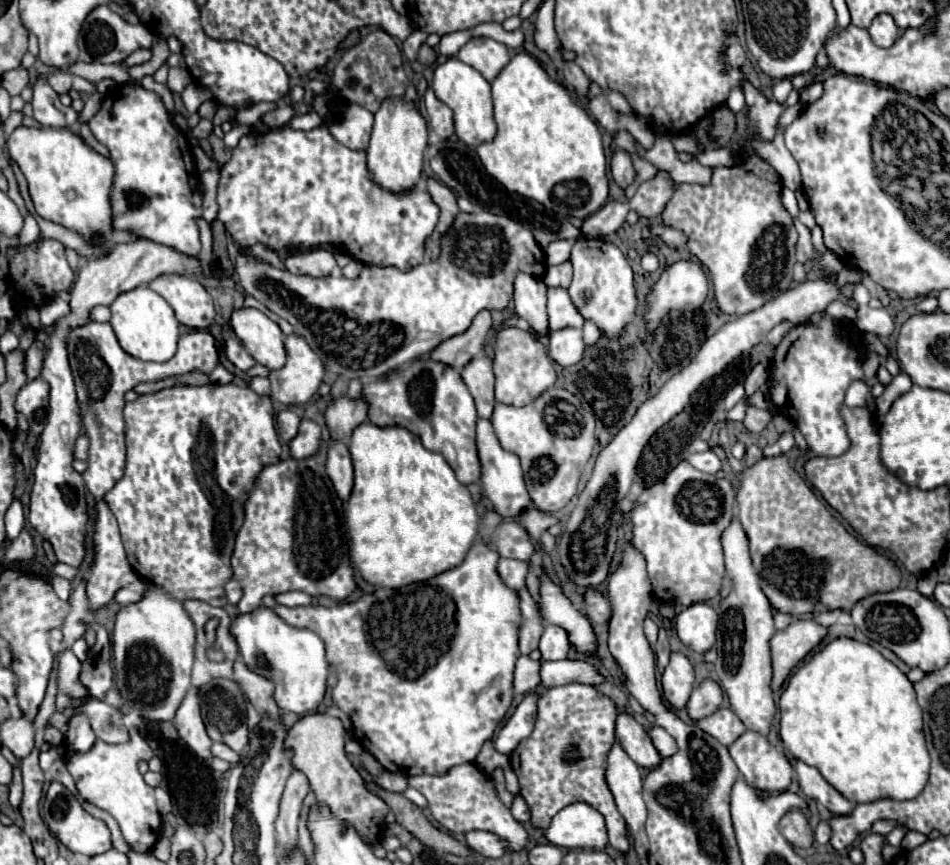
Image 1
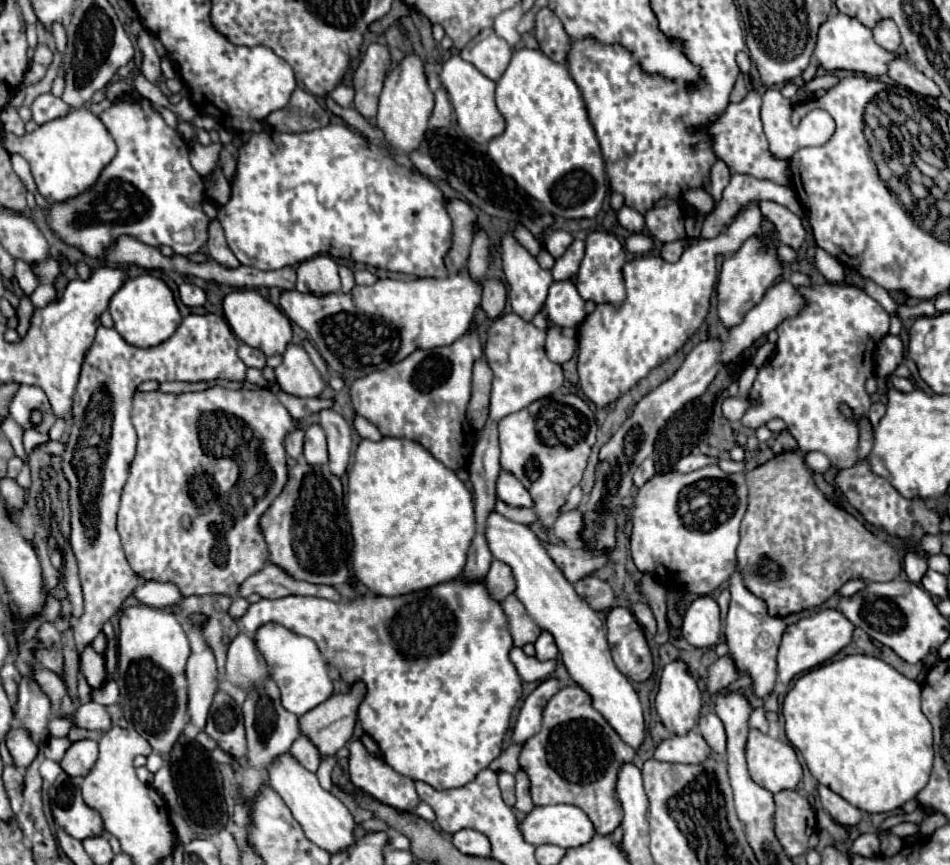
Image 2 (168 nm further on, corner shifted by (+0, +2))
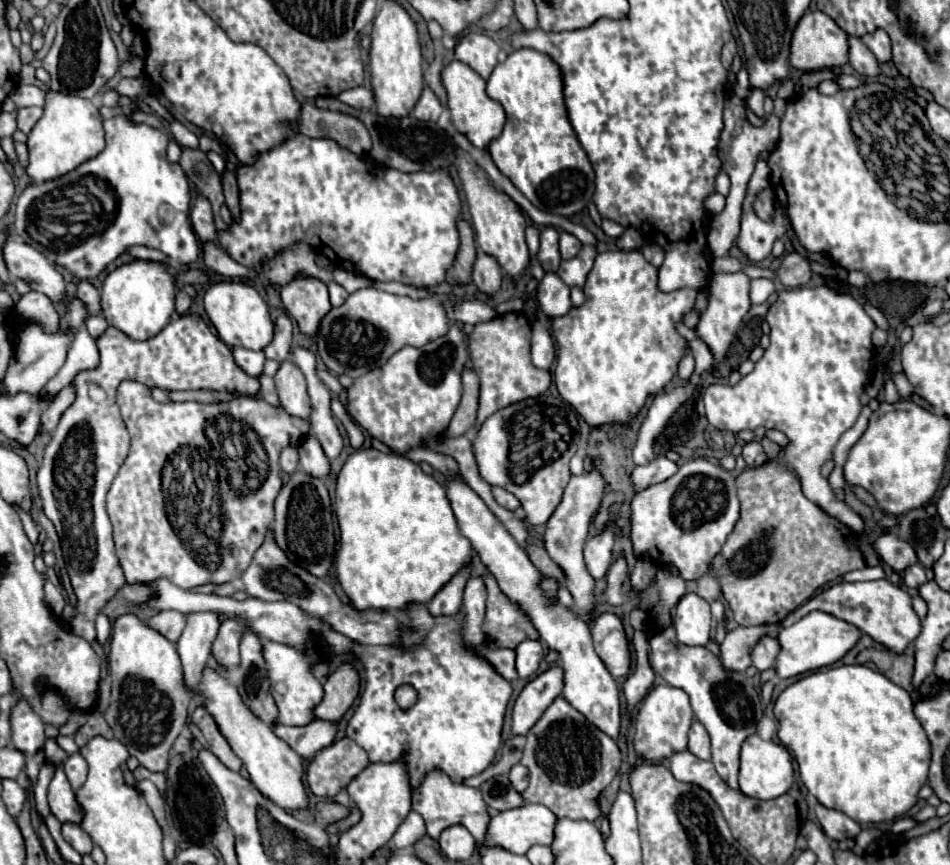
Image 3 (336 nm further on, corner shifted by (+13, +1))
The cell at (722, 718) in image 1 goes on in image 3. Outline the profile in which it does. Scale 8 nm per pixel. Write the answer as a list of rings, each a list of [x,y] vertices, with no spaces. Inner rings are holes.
[[[696,721],[688,733],[688,751],[700,759],[710,759],[710,737],[706,729]]]

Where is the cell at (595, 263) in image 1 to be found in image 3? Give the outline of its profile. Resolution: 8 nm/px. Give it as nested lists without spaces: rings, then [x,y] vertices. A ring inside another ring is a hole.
[[[584,245],[574,259],[564,259],[564,263],[560,263],[560,269],[558,269],[560,279],[570,287],[584,287],[584,281],[592,269],[594,257],[596,257],[596,249],[592,245]]]

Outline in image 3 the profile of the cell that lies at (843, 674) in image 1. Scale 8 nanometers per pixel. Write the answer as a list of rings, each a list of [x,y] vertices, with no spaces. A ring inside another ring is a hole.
[[[864,665],[820,669],[780,693],[774,705],[780,721],[778,737],[798,761],[806,789],[828,809],[842,811],[856,823],[884,823],[908,813],[918,803],[918,791],[928,783],[930,741],[914,717],[910,695]]]

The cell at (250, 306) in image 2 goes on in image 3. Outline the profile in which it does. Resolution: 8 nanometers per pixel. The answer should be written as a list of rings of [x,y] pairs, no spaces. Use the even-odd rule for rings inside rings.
[[[220,281],[206,289],[204,293],[204,309],[210,323],[216,327],[218,337],[230,347],[246,347],[246,349],[264,349],[274,337],[274,323],[268,313],[266,301],[260,293],[242,281]]]

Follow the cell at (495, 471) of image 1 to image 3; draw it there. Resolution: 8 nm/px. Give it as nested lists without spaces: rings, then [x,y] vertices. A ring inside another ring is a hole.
[[[492,487],[492,493],[494,493],[494,499],[496,499],[502,507],[506,507],[506,509],[510,509],[510,511],[514,511],[514,509],[520,505],[520,501],[518,501],[512,493],[508,493],[506,489]]]

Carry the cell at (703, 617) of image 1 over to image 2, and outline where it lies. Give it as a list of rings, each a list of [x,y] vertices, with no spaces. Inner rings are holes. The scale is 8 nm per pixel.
[[[711,596],[691,602],[683,614],[683,638],[695,648],[713,648],[721,636],[719,606]]]

